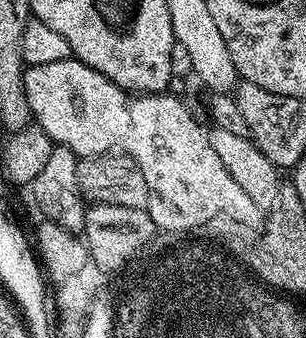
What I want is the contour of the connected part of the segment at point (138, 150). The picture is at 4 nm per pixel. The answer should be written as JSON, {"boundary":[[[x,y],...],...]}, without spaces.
{"boundary":[[[73,58],[48,62],[45,66],[29,66],[23,71],[22,82],[33,123],[42,128],[55,145],[72,150],[79,158],[121,152],[138,163],[138,169],[144,174],[144,182],[148,182],[154,199],[148,211],[154,219],[155,229],[163,232],[198,230],[202,222],[207,222],[215,213],[224,211],[241,221],[259,221],[254,202],[247,200],[248,194],[240,190],[236,178],[232,178],[224,162],[220,162],[216,150],[212,150],[207,129],[202,129],[197,118],[171,94],[125,92],[123,88],[116,86],[116,82],[92,70],[92,66]]]}

